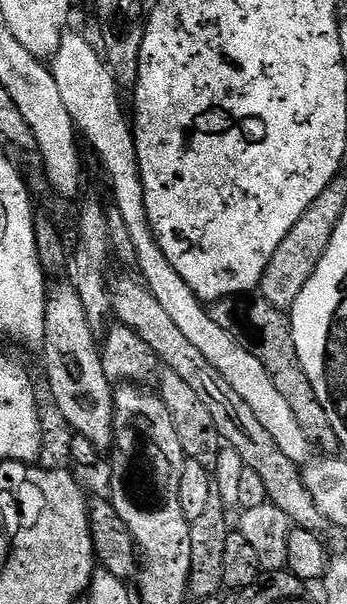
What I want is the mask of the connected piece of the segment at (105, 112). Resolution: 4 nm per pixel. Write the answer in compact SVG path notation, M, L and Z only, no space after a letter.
M72 31L64 32L60 39L59 49L50 58L49 68L53 79L57 83L57 91L61 91L61 100L65 103L65 111L73 119L78 136L83 137L91 144L107 181L111 184L113 205L120 209L121 219L125 219L125 227L129 231L131 245L137 251L138 276L147 290L161 303L162 309L172 317L173 324L184 333L185 339L213 363L213 367L229 383L245 403L249 403L249 411L257 415L257 423L273 435L273 443L281 447L281 452L293 462L306 463L312 460L313 446L311 441L297 427L297 419L293 419L293 411L289 403L285 403L281 391L273 387L261 359L251 353L250 348L242 345L229 331L213 323L208 306L199 300L199 296L191 290L175 271L161 251L155 236L151 231L151 224L147 219L145 201L143 199L143 184L139 178L139 160L135 155L135 136L133 125L123 114L123 105L119 102L121 90L116 85L111 71L105 64L100 50L95 49L83 37L78 37Z

